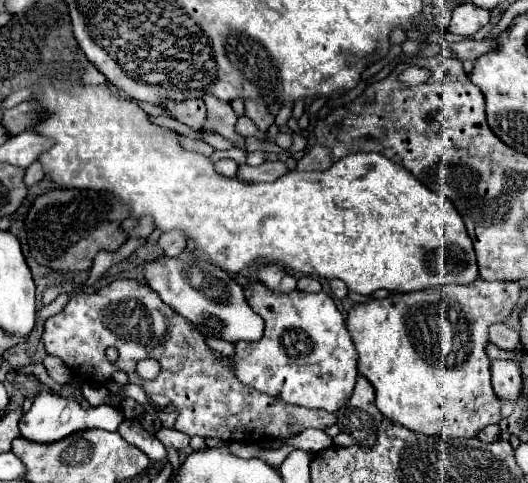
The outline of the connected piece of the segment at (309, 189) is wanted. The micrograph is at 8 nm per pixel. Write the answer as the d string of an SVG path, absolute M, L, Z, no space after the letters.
M44 77L36 89L36 101L50 111L50 117L34 127L34 131L56 141L38 161L54 183L112 191L124 199L132 217L150 213L160 231L178 229L188 233L188 239L196 243L196 251L208 255L224 271L236 273L256 261L280 263L302 275L338 277L348 289L362 295L372 295L378 289L410 293L448 283L466 285L478 277L472 241L452 201L442 193L430 191L408 169L394 165L382 155L352 153L328 171L290 171L274 183L242 183L218 175L214 165L204 165L208 157L184 151L178 133L150 123L136 103L118 99L104 85L90 87Z

